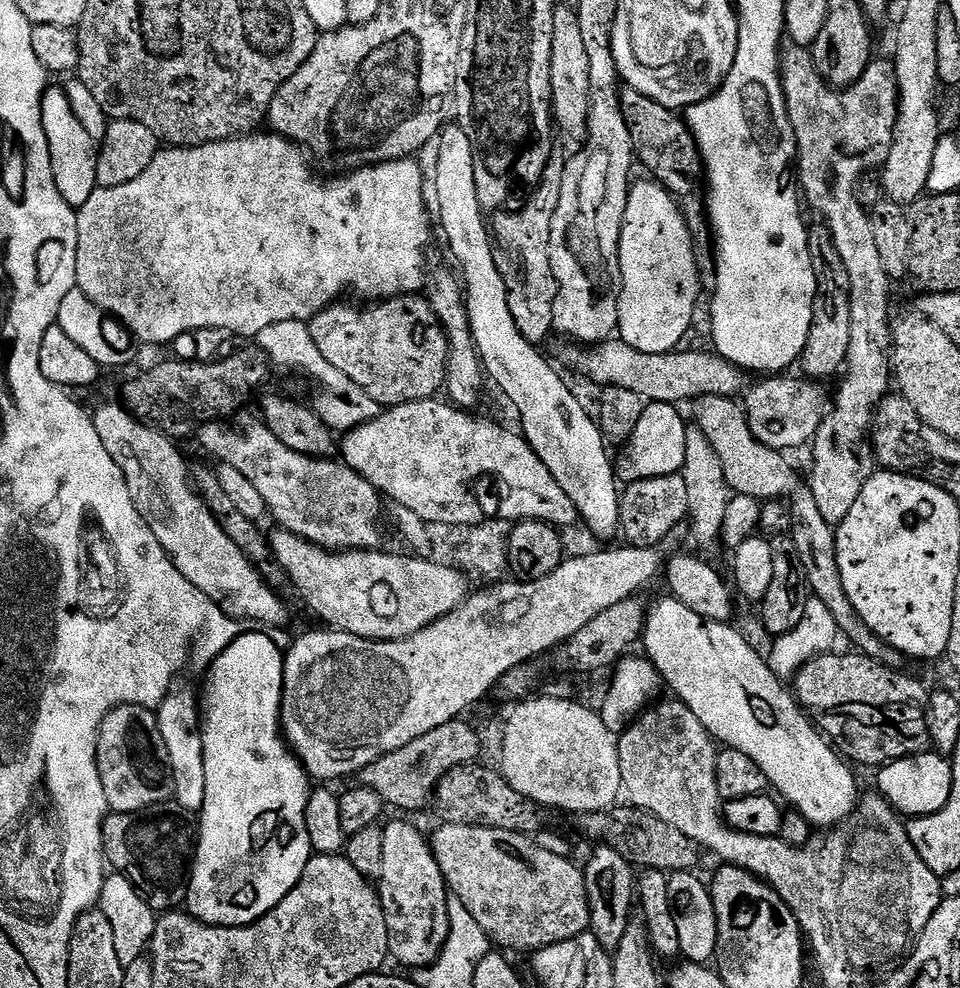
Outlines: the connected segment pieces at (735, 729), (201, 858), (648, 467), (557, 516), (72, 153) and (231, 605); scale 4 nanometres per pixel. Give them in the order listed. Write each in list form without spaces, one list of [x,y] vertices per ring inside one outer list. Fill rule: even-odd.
[[[667,598],[668,600],[660,600],[656,605],[651,605],[650,611],[647,613],[644,621],[644,634],[642,637],[642,648],[646,653],[647,659],[651,660],[653,666],[660,671],[660,679],[665,685],[672,687],[671,695],[679,700],[681,704],[688,707],[694,714],[694,718],[698,718],[698,722],[702,722],[702,726],[706,726],[713,738],[715,738],[724,748],[733,748],[734,750],[742,750],[742,754],[746,754],[746,758],[750,758],[750,762],[754,762],[758,766],[758,770],[762,770],[762,774],[766,774],[769,785],[773,789],[777,788],[786,799],[789,800],[791,807],[795,811],[804,815],[809,823],[820,830],[827,830],[837,824],[841,824],[853,810],[856,809],[858,799],[858,791],[856,792],[856,780],[852,777],[853,769],[842,759],[835,747],[818,731],[815,724],[806,715],[803,708],[800,707],[795,695],[786,689],[785,681],[779,680],[770,670],[767,659],[763,655],[760,656],[752,649],[752,644],[739,632],[738,629],[732,628],[731,623],[720,624],[716,620],[707,620],[702,618],[702,614],[694,614],[694,610],[690,610],[690,606],[682,606],[682,602],[678,602],[675,598]]]
[[[252,630],[256,632],[248,632],[245,636],[237,635],[235,638],[227,641],[219,649],[220,652],[216,656],[216,661],[208,668],[208,677],[204,680],[204,696],[199,697],[198,703],[200,706],[200,737],[202,738],[202,754],[204,755],[204,761],[206,762],[206,802],[200,808],[198,813],[198,839],[196,842],[196,858],[192,862],[192,874],[188,881],[188,898],[186,901],[186,911],[189,916],[199,920],[202,924],[211,924],[213,928],[241,928],[244,924],[252,924],[255,920],[260,920],[265,914],[269,912],[274,906],[278,906],[278,902],[282,902],[282,898],[286,898],[286,894],[290,894],[290,890],[294,890],[294,886],[298,886],[298,878],[302,878],[302,870],[306,870],[308,865],[308,859],[313,856],[312,843],[310,842],[310,834],[306,834],[306,820],[305,820],[305,808],[308,801],[308,793],[310,791],[310,777],[307,772],[304,771],[304,767],[301,766],[300,761],[297,760],[292,749],[288,747],[288,741],[284,739],[284,733],[280,731],[280,707],[282,706],[282,690],[284,689],[284,658],[285,653],[280,652],[280,648],[271,640],[268,636],[263,636],[263,631]]]
[[[645,403],[644,413],[634,432],[619,449],[620,457],[614,460],[616,478],[621,485],[642,482],[646,478],[675,476],[686,462],[686,434],[689,425],[680,417],[681,409],[674,404]]]
[[[433,398],[394,405],[381,411],[380,416],[374,417],[372,421],[366,421],[357,428],[345,431],[338,444],[339,455],[344,455],[341,456],[343,463],[362,478],[366,478],[366,482],[374,485],[377,492],[387,499],[389,496],[392,504],[401,504],[412,510],[426,523],[479,524],[482,514],[480,504],[472,493],[471,484],[479,476],[489,476],[490,479],[496,480],[497,486],[500,487],[500,518],[513,522],[540,520],[557,530],[565,530],[564,528],[572,528],[578,524],[574,502],[566,498],[566,490],[562,490],[562,486],[554,482],[554,474],[546,470],[542,458],[534,454],[534,450],[519,431],[511,432],[492,420],[472,416],[476,414],[441,400]]]
[[[63,87],[45,88],[42,98],[42,126],[50,150],[50,166],[54,174],[54,182],[58,186],[58,194],[62,194],[62,198],[70,207],[78,210],[98,187],[96,182],[97,141],[92,140],[90,134],[82,130],[82,124],[78,122],[78,118],[74,118],[70,98]]]
[[[120,402],[102,405],[97,412],[91,413],[91,418],[98,430],[98,438],[102,438],[102,446],[106,446],[106,454],[114,458],[118,470],[122,470],[126,478],[126,486],[130,490],[134,510],[138,510],[138,514],[144,519],[154,538],[158,538],[162,550],[166,550],[166,554],[172,559],[182,578],[186,578],[186,582],[202,590],[202,594],[209,596],[212,602],[224,611],[225,616],[233,621],[253,620],[256,623],[253,625],[256,626],[286,623],[288,608],[284,605],[283,598],[279,596],[281,593],[265,582],[257,565],[253,564],[248,556],[242,554],[242,550],[234,546],[226,530],[218,526],[203,498],[196,493],[190,479],[190,468],[184,465],[184,456],[176,449],[179,447],[161,432],[156,432],[153,428],[148,428],[133,419],[131,412],[127,411]]]

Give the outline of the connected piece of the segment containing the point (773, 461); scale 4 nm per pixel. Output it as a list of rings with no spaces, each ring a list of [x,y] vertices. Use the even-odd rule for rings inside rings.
[[[701,396],[695,401],[695,427],[710,442],[718,462],[722,466],[722,474],[726,478],[729,489],[742,496],[752,496],[761,502],[787,498],[790,501],[790,535],[794,542],[794,550],[798,550],[800,567],[811,595],[826,606],[826,610],[834,616],[834,622],[841,633],[852,639],[857,653],[869,656],[871,660],[881,661],[889,666],[895,665],[898,659],[896,649],[884,643],[873,634],[860,620],[860,616],[850,606],[846,598],[846,590],[838,574],[836,561],[836,534],[833,525],[822,518],[818,505],[814,502],[814,494],[807,483],[796,477],[796,472],[783,460],[777,449],[766,446],[754,438],[748,429],[748,416],[743,407],[731,396]]]

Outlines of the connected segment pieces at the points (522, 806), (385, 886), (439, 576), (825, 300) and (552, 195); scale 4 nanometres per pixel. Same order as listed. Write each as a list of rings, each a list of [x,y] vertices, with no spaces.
[[[479,762],[467,764],[458,770],[450,770],[450,774],[446,774],[446,778],[442,778],[442,782],[436,787],[434,808],[435,804],[437,810],[440,811],[439,819],[446,824],[481,824],[483,828],[497,828],[525,834],[536,833],[542,828],[541,809],[522,794],[518,794],[518,790],[514,790],[514,786],[510,786],[510,782],[506,782],[499,771],[486,769]]]
[[[396,820],[393,824],[385,823],[383,830],[382,878],[378,881],[378,891],[386,918],[388,950],[393,961],[396,959],[398,963],[405,964],[409,970],[426,968],[440,956],[450,931],[448,886],[444,883],[444,875],[432,853],[431,843],[414,825]]]
[[[276,530],[276,533],[271,533],[270,547],[275,560],[275,563],[280,565],[284,571],[285,577],[296,587],[298,595],[304,599],[304,604],[321,620],[321,625],[327,626],[329,629],[337,632],[345,632],[346,634],[354,634],[358,638],[366,638],[367,640],[401,640],[407,636],[418,634],[418,630],[422,630],[426,626],[433,624],[438,618],[442,618],[446,614],[463,604],[470,595],[469,577],[459,570],[457,567],[447,568],[446,566],[434,565],[432,562],[424,561],[415,554],[407,554],[408,556],[395,556],[392,552],[384,552],[385,550],[369,550],[366,552],[329,552],[327,548],[320,548],[316,544],[312,544],[308,540],[303,540],[302,537],[294,535],[293,532],[285,532]]]
[[[816,222],[808,229],[808,249],[810,258],[814,266],[814,278],[816,279],[816,293],[814,294],[814,310],[812,311],[812,321],[810,322],[810,338],[806,338],[806,346],[803,354],[800,355],[798,368],[801,368],[805,377],[817,382],[827,381],[827,376],[832,376],[845,367],[848,350],[850,348],[850,306],[848,302],[848,275],[846,266],[834,246],[834,240],[830,234],[827,223]]]
[[[553,158],[544,170],[540,183],[535,185],[532,197],[517,212],[501,211],[490,220],[492,253],[506,286],[506,298],[514,326],[522,338],[537,346],[548,335],[553,335],[552,310],[556,297],[556,283],[550,270],[550,222],[554,222],[554,210],[558,210],[558,198],[562,192],[562,174],[565,161]]]

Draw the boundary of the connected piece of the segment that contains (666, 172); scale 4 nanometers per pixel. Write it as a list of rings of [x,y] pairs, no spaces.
[[[624,86],[620,90],[620,110],[626,120],[626,126],[632,135],[632,151],[635,159],[644,163],[644,168],[655,183],[661,184],[673,197],[692,196],[696,192],[696,183],[702,180],[702,161],[700,149],[692,136],[687,123],[680,120],[673,109],[638,94],[638,90]]]

